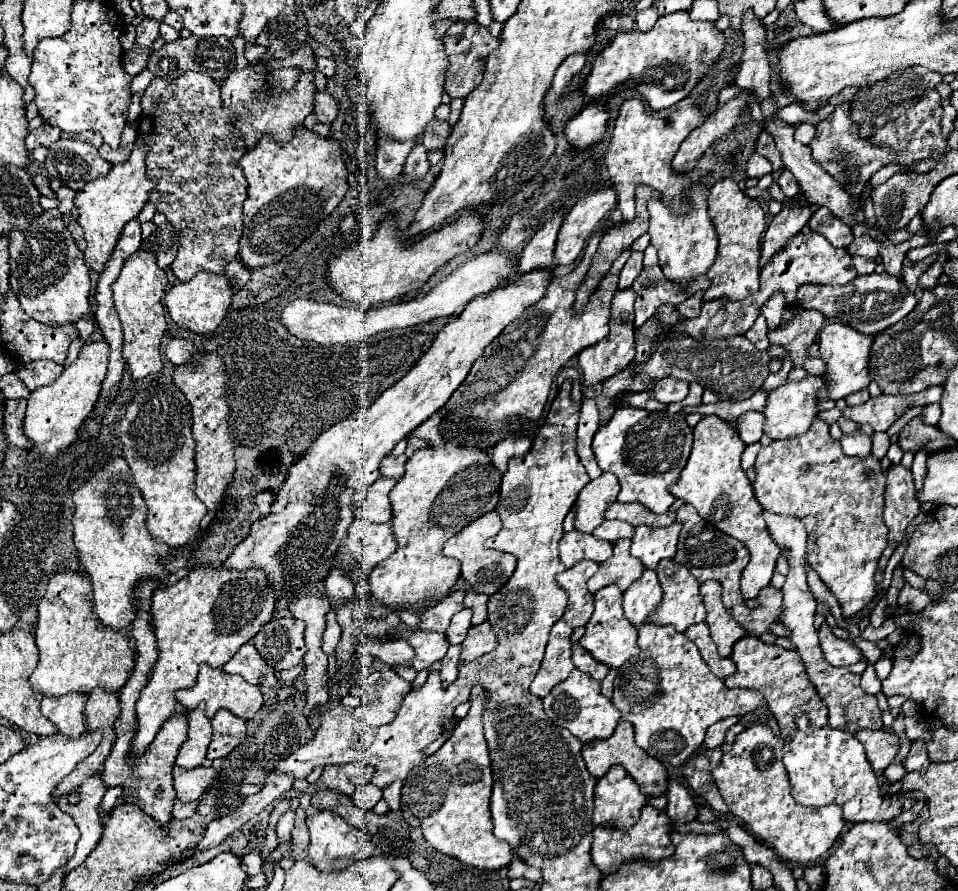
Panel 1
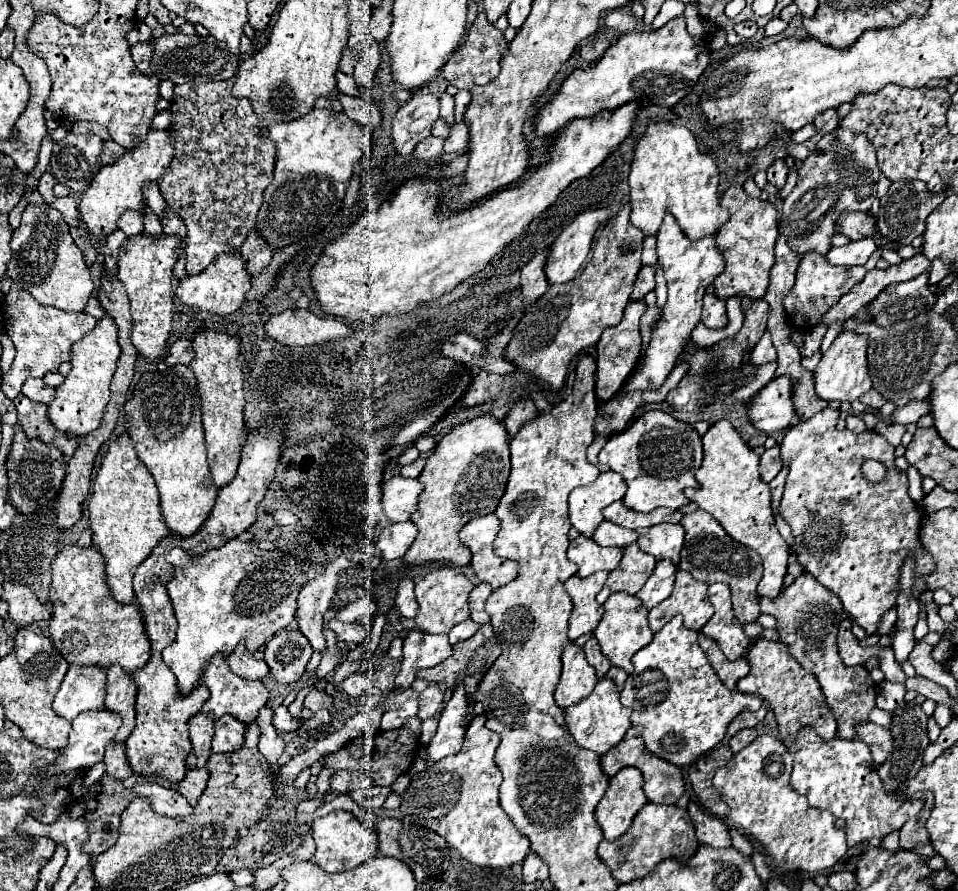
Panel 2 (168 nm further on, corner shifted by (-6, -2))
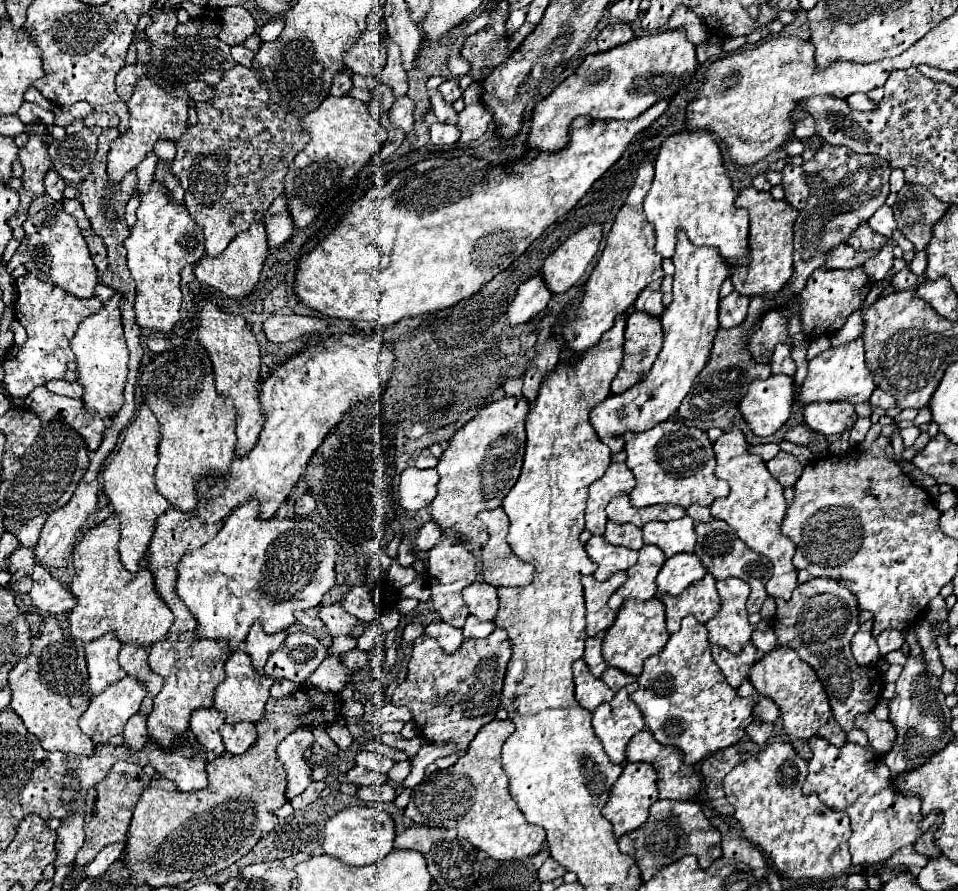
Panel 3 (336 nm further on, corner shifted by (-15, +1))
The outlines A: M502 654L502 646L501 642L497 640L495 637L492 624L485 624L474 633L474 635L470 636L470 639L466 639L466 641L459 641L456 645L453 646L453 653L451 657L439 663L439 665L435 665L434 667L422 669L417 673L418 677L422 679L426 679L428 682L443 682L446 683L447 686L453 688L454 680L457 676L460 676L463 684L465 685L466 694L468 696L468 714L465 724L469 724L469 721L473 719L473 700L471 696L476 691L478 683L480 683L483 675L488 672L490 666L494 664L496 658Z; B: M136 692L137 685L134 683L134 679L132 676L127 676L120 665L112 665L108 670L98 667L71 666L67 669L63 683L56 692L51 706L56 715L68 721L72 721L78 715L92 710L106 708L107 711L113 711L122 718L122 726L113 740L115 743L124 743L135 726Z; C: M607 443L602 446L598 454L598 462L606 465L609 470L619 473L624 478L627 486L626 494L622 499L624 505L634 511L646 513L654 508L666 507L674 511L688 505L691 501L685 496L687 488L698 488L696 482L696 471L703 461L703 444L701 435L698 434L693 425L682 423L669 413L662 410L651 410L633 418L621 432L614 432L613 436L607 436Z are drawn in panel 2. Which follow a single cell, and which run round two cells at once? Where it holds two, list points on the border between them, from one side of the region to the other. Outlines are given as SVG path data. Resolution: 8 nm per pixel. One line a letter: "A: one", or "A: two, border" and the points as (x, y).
A: one
B: two, border (107, 670), (104, 687), (104, 707)
C: one

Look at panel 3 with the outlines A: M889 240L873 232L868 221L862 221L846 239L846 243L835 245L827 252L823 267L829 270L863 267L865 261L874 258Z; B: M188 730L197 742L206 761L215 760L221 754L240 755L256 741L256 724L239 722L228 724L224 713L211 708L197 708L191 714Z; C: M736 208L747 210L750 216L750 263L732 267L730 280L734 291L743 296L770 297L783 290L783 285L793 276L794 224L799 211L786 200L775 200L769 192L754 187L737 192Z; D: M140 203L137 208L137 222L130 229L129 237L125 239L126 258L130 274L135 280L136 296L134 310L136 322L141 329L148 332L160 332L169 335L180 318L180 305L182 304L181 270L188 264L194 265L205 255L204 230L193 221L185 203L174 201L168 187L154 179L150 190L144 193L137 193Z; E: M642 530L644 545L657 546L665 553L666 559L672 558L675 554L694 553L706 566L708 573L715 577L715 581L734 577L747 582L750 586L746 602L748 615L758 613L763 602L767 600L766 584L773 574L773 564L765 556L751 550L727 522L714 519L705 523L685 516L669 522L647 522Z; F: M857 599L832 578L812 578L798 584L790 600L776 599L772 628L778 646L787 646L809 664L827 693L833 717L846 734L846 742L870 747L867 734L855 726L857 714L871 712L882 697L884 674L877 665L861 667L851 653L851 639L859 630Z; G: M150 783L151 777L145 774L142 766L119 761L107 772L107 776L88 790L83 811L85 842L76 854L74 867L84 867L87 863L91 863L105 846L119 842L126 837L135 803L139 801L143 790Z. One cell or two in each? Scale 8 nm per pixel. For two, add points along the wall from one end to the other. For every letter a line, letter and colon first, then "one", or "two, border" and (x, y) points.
A: two, border (845, 243), (857, 250), (874, 249), (877, 251)
B: two, border (225, 722), (219, 727), (219, 733), (226, 751)
C: one
D: one
E: two, border (694, 521), (693, 529), (696, 534), (694, 552)
F: one
G: one

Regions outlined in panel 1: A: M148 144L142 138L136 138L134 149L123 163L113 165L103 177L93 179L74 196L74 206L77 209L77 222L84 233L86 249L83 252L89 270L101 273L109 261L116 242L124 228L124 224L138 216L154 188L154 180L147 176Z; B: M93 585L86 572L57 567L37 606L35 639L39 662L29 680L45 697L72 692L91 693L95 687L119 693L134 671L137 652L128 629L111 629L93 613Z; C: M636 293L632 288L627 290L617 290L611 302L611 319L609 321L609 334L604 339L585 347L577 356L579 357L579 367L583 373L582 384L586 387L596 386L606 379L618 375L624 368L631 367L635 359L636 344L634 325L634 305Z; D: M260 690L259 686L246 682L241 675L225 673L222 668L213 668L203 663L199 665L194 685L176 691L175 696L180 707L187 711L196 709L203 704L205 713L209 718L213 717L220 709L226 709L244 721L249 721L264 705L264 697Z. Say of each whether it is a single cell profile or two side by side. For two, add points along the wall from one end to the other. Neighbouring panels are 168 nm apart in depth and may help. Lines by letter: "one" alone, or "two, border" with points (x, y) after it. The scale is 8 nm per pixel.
A: one
B: one
C: one
D: one

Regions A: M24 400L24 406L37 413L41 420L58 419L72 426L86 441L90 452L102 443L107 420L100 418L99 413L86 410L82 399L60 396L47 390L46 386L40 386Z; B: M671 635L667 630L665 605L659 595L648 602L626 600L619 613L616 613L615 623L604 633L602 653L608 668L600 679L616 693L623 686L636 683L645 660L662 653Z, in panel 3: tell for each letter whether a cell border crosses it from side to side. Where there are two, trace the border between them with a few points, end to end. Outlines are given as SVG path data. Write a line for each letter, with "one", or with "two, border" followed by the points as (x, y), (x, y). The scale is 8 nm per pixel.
A: one
B: two, border (608, 667), (617, 667), (636, 677)

